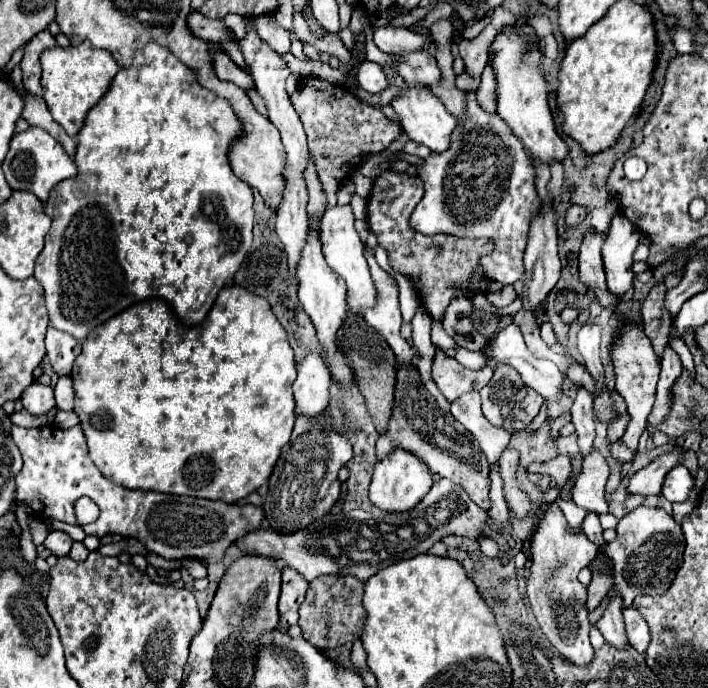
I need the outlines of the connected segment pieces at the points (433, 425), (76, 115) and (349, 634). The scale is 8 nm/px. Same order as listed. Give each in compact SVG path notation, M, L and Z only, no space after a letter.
M396 364L398 376L396 376L396 394L394 394L394 412L390 418L388 432L378 438L376 446L376 458L386 458L392 450L402 448L418 456L432 472L438 472L442 478L452 480L454 484L460 484L470 500L488 510L488 490L490 490L490 478L488 478L488 462L482 450L478 448L474 436L462 428L450 412L442 412L436 404L434 396L424 388L422 378L416 370L416 366L404 366Z
M86 42L68 48L60 48L60 46L50 48L42 52L40 64L42 64L44 100L48 104L48 110L52 118L74 138L84 124L86 112L104 96L120 66L110 56L110 52L94 50Z
M318 576L310 582L306 600L300 606L298 626L302 628L302 636L316 648L334 650L344 646L346 642L360 640L366 624L366 608L364 608L364 582L356 576Z

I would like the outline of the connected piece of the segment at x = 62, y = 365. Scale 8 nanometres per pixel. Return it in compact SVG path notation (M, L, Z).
M48 328L46 332L46 358L50 360L54 372L58 376L70 374L74 358L80 354L80 342L70 334L60 332L56 328Z

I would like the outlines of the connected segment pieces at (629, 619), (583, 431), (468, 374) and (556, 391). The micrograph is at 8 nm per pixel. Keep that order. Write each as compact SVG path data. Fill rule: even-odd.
M624 608L622 612L624 612L624 624L626 624L630 646L636 652L644 654L650 644L650 628L648 628L644 616L636 608Z
M584 386L578 388L572 404L572 424L576 426L578 444L586 456L592 450L596 422L594 422L594 410L592 410L592 394Z
M438 348L434 366L432 366L432 378L438 384L440 392L454 402L458 396L470 390L480 390L490 382L494 374L492 366L484 366L480 372L464 368L458 360L450 358L442 348Z
M508 324L496 336L492 348L494 362L508 362L520 374L528 388L534 388L548 400L558 400L564 394L564 374L552 362L538 360L532 356L524 344L522 330L516 324Z

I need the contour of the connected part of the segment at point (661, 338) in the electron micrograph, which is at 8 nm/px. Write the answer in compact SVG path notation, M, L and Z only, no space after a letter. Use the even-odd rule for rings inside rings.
M656 284L644 304L642 304L642 318L644 318L644 334L650 338L654 352L658 354L658 358L662 356L668 338L670 338L670 330L672 330L672 316L670 312L666 312L664 306L664 296L666 296L666 286L664 284Z

